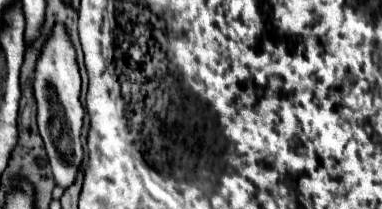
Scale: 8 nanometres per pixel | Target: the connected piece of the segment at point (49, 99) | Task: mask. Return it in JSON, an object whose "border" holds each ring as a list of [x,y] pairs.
{"border":[[[57,24],[53,30],[53,36],[49,38],[39,62],[37,62],[37,72],[35,72],[35,100],[39,108],[39,132],[47,148],[49,164],[53,170],[55,184],[63,190],[75,184],[79,172],[81,172],[81,162],[83,162],[83,144],[81,144],[81,128],[83,128],[83,116],[85,108],[79,100],[81,94],[81,78],[77,70],[77,60],[75,60],[75,50],[73,44],[69,42],[69,36],[65,34],[63,24]]]}

